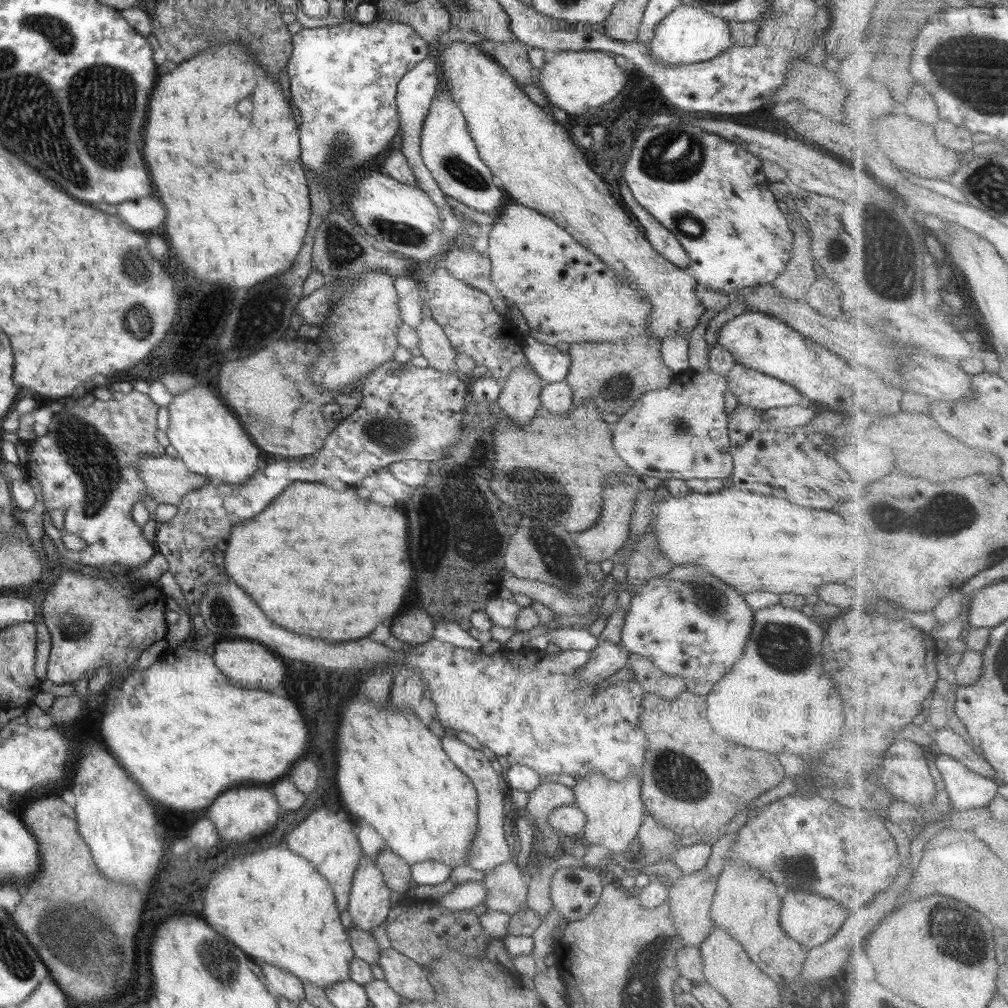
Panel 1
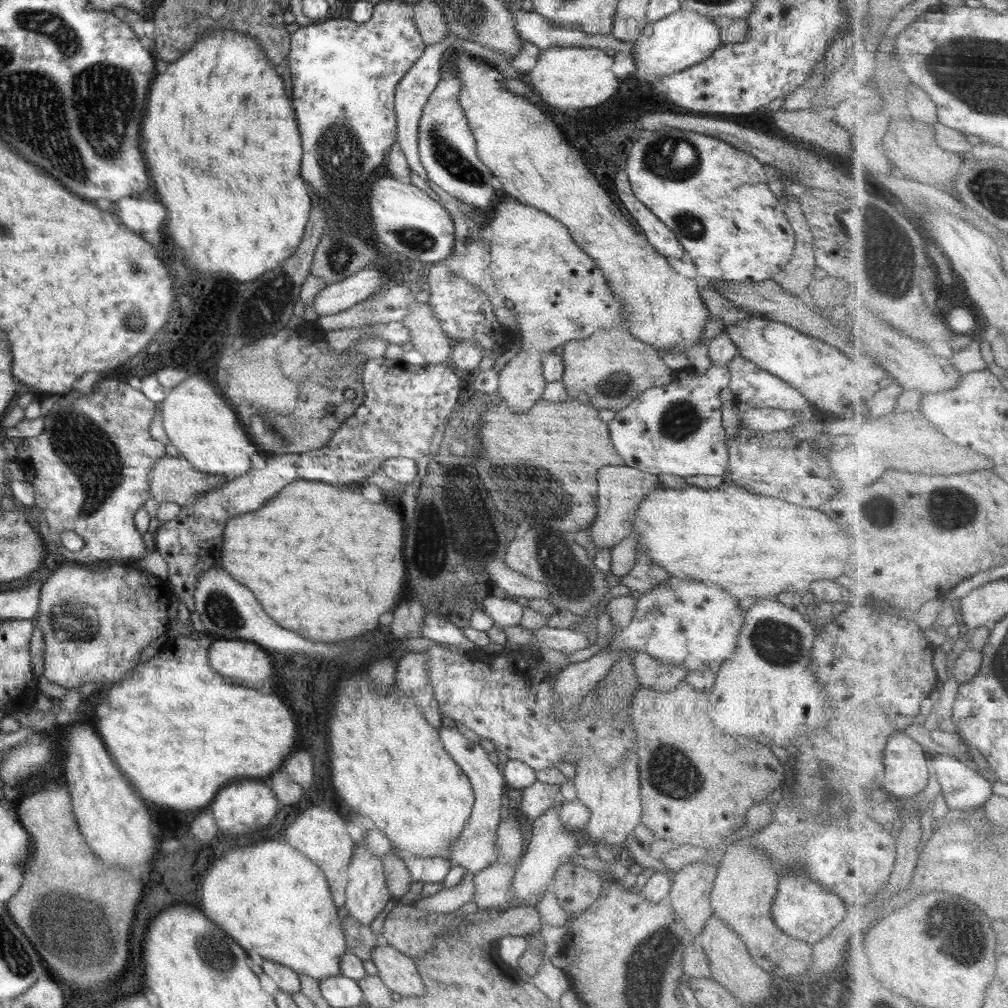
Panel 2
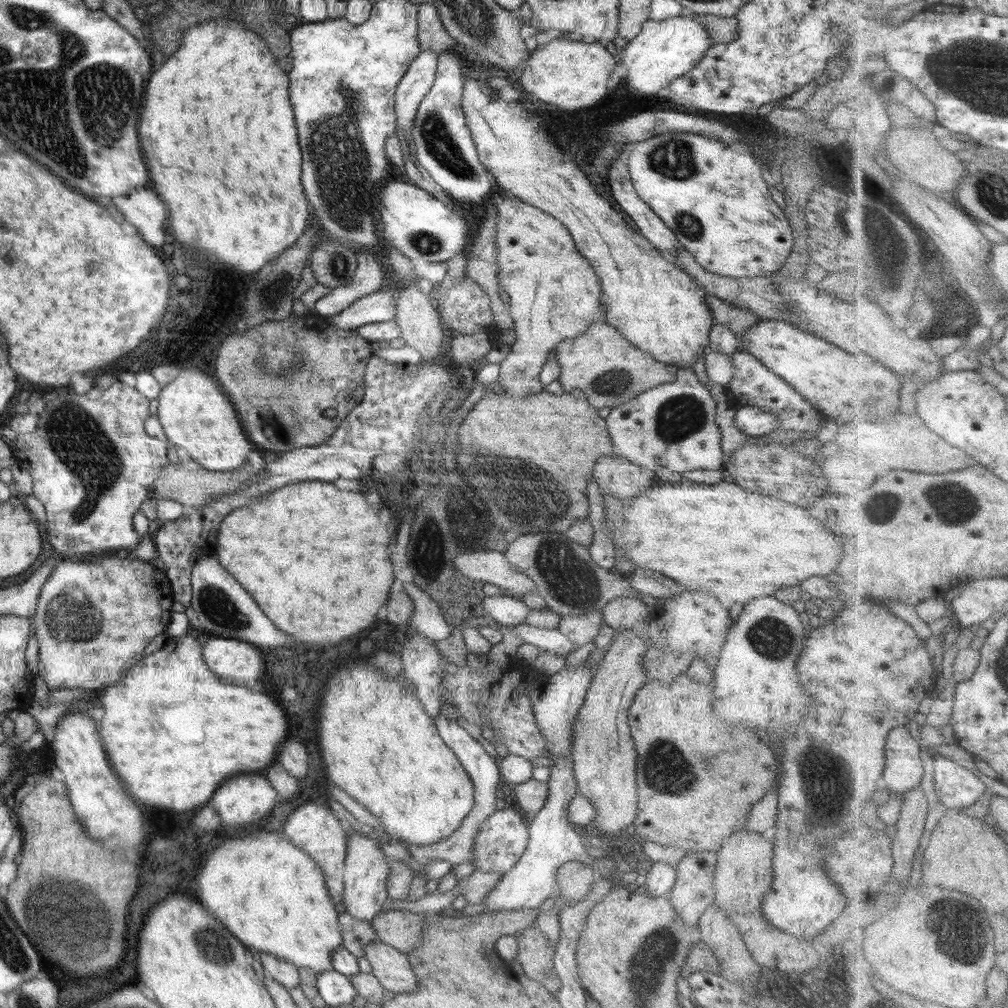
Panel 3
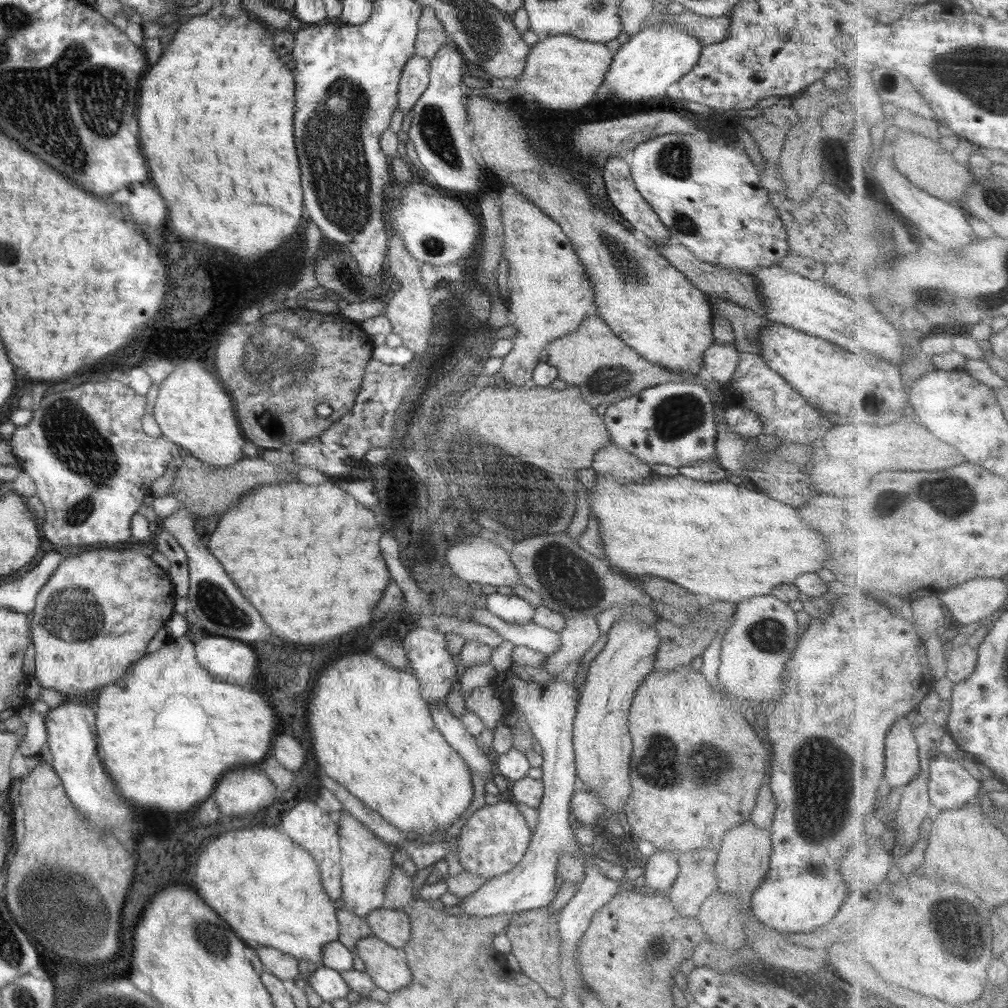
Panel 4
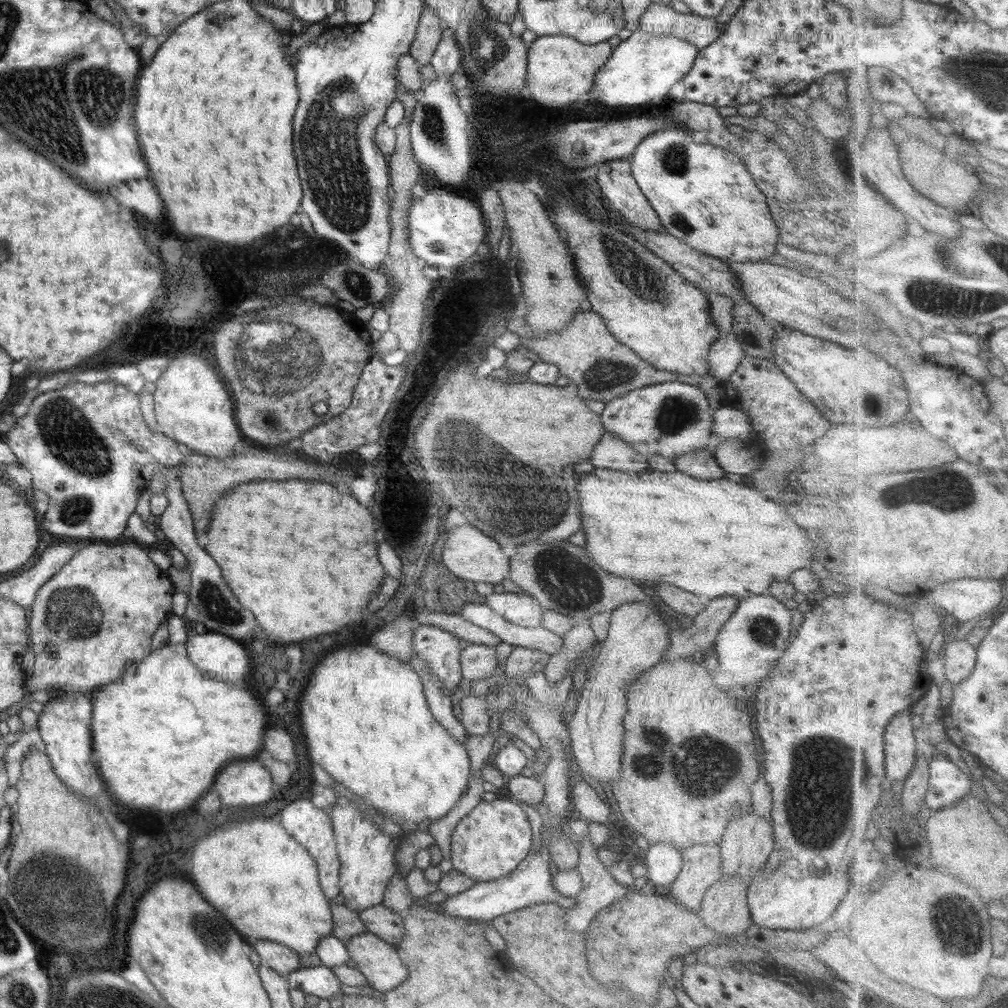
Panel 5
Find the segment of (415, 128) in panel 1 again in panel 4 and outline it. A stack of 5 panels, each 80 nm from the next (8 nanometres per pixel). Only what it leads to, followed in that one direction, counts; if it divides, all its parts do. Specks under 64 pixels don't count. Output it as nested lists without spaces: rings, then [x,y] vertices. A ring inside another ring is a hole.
[[[414,55],[402,67],[399,80],[398,108],[405,114],[422,96],[429,83],[430,58]]]

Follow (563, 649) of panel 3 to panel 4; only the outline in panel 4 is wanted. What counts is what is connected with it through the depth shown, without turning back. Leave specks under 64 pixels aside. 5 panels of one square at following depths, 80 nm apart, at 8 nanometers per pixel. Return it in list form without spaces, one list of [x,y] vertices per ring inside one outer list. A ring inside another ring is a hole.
[[[485,606],[474,609],[473,617],[478,624],[498,631],[503,640],[509,640],[514,646],[526,646],[547,656],[552,656],[562,646],[559,632],[534,622],[526,625],[510,624],[492,614]]]

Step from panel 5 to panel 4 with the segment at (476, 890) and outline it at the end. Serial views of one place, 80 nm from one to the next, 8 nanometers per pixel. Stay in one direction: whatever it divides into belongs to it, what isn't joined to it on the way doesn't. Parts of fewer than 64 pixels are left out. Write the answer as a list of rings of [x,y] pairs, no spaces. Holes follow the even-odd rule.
[[[508,670],[496,675],[493,684],[497,684],[505,690],[510,701],[524,713],[531,733],[540,743],[542,748],[543,763],[542,778],[543,797],[538,809],[538,823],[534,830],[530,844],[526,849],[526,854],[522,860],[506,874],[488,879],[475,893],[462,897],[458,906],[462,908],[464,915],[468,916],[496,916],[497,914],[521,913],[527,909],[537,909],[538,907],[549,907],[557,897],[557,889],[554,887],[556,880],[558,857],[562,852],[569,852],[578,855],[584,862],[599,866],[603,872],[612,880],[627,880],[626,869],[618,863],[601,859],[600,855],[592,853],[582,847],[576,841],[573,830],[575,822],[571,816],[572,795],[581,787],[576,783],[577,770],[575,767],[575,753],[573,750],[573,721],[578,708],[580,693],[571,684],[560,680],[560,676],[552,676],[550,682],[545,687],[540,688],[534,682],[526,680],[518,671]]]

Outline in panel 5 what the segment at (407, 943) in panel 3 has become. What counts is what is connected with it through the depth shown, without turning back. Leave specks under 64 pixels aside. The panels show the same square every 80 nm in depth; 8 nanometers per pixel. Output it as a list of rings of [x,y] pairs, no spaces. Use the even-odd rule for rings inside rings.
[[[383,904],[359,910],[358,916],[368,933],[397,945],[405,935],[404,914],[394,912]]]

